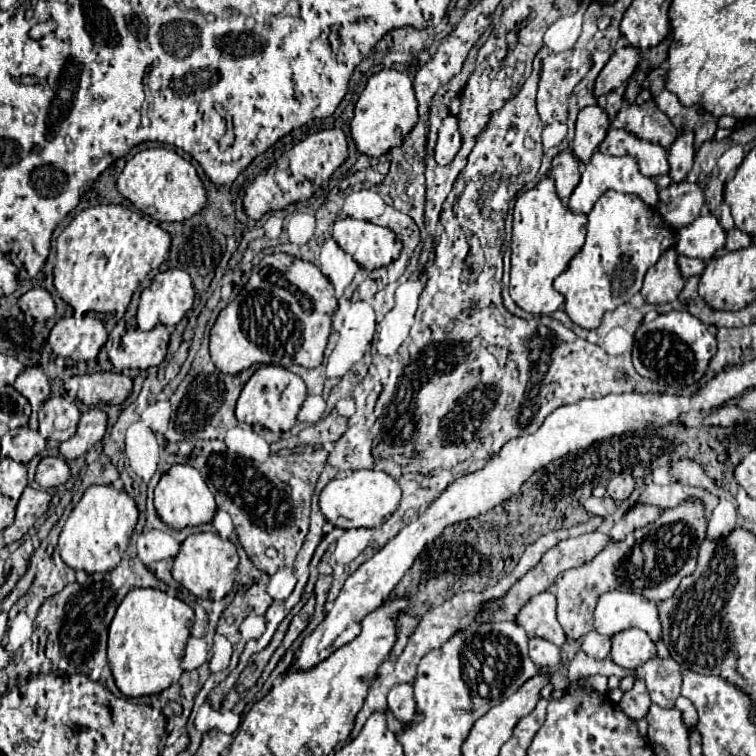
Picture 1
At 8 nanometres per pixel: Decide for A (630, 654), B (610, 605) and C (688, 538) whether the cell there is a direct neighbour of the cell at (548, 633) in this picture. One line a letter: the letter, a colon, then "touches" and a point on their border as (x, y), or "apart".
A: apart
B: apart
C: touches (558, 618)

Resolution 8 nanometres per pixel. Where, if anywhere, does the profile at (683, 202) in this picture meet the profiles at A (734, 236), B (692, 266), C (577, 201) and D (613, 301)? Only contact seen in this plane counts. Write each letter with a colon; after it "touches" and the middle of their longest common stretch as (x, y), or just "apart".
A: apart
B: apart
C: touches (658, 199)
D: touches (664, 221)

